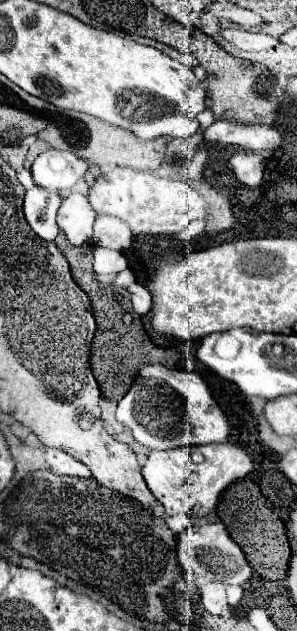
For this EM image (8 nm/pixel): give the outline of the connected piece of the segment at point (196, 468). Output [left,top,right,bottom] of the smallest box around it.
[143,444,253,518]

